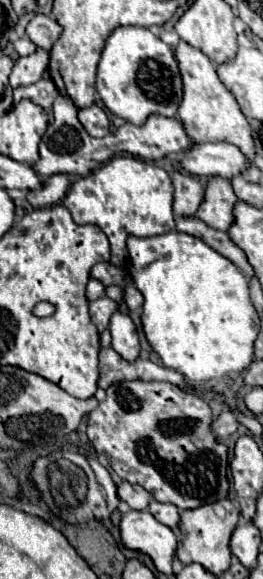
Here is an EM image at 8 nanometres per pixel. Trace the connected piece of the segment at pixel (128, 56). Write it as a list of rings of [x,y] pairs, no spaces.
[[[146,27],[114,29],[98,63],[96,89],[104,105],[132,125],[144,125],[150,115],[176,117],[182,101],[182,77],[174,49]]]

